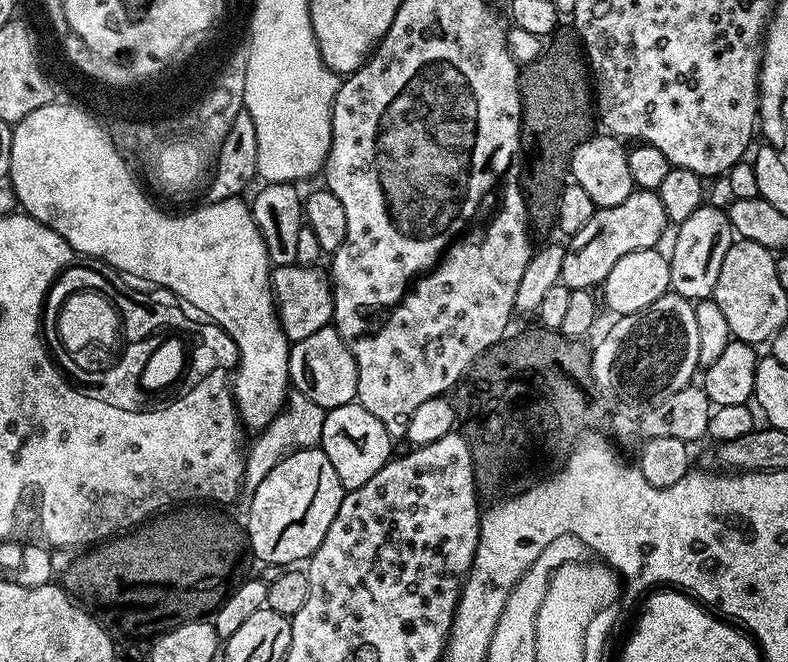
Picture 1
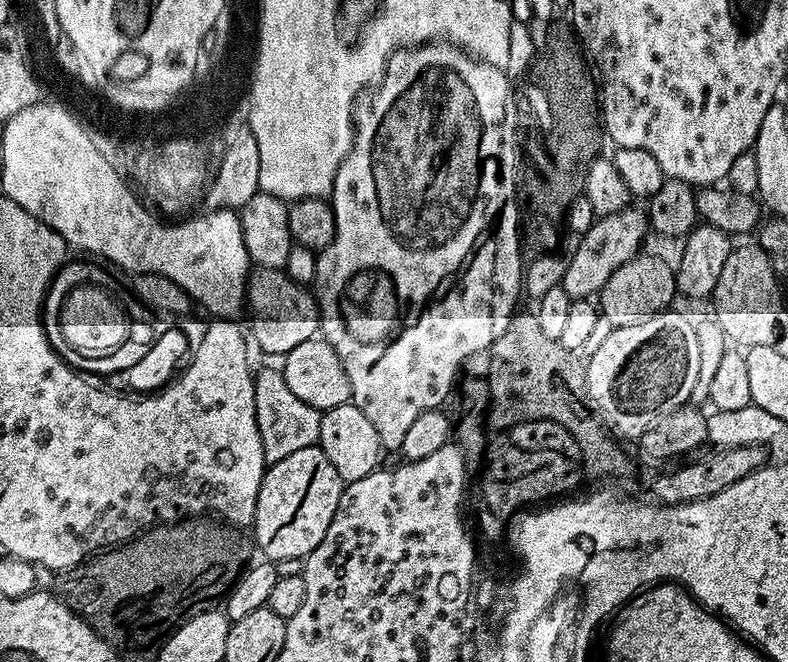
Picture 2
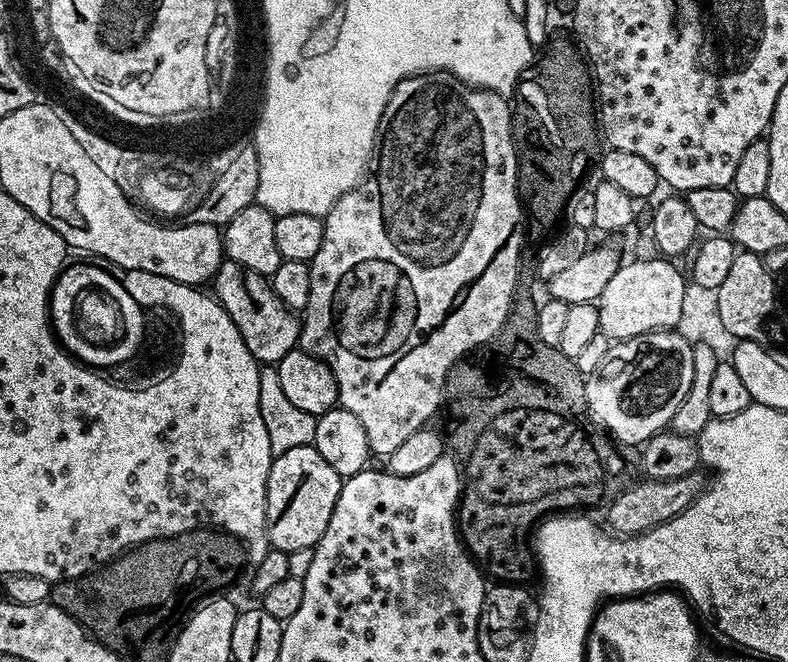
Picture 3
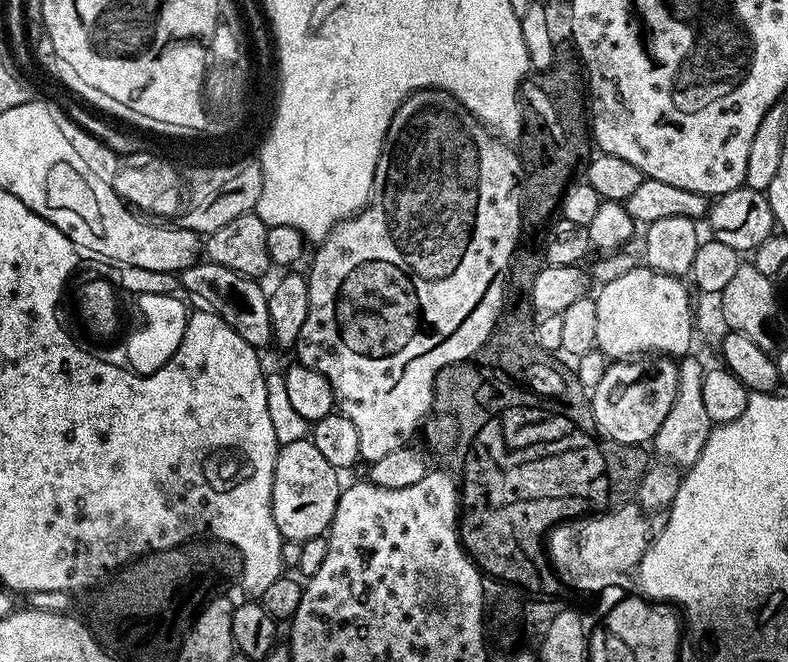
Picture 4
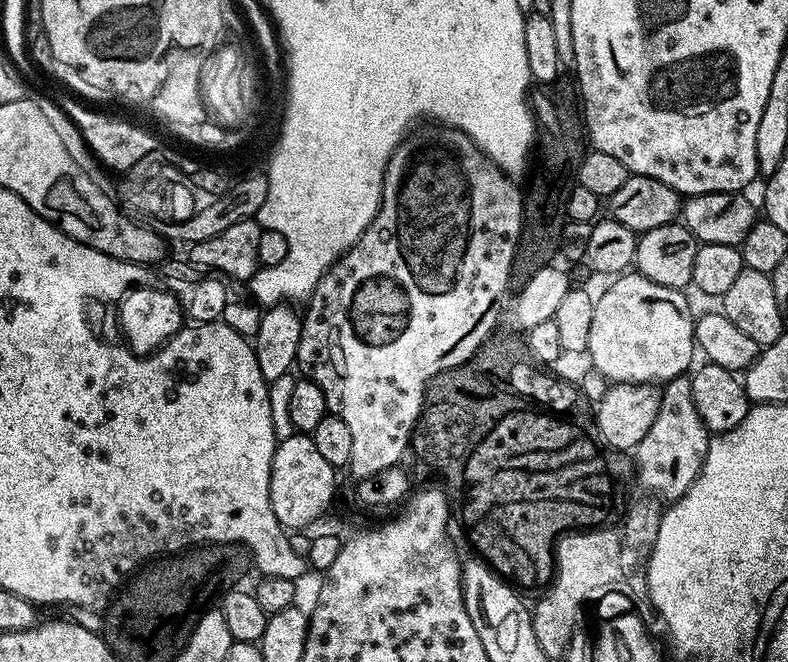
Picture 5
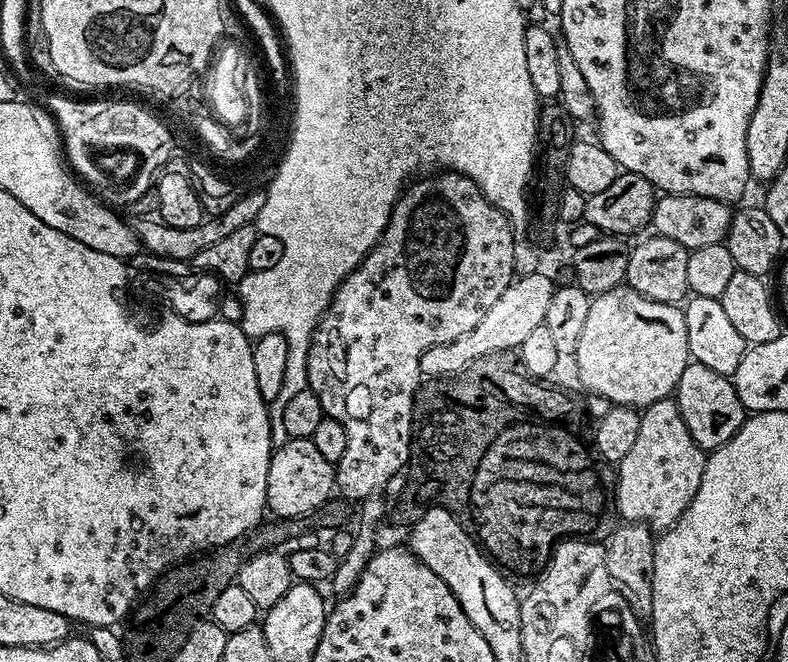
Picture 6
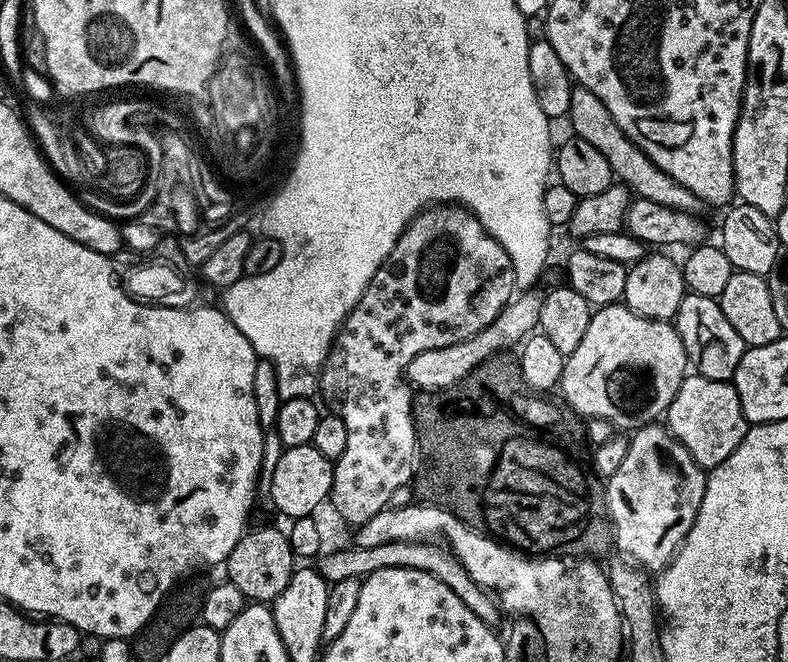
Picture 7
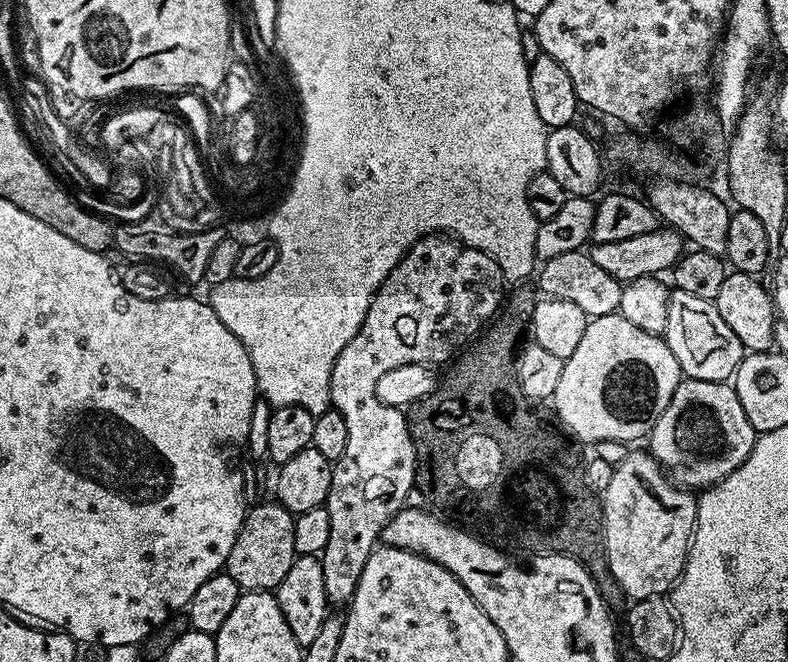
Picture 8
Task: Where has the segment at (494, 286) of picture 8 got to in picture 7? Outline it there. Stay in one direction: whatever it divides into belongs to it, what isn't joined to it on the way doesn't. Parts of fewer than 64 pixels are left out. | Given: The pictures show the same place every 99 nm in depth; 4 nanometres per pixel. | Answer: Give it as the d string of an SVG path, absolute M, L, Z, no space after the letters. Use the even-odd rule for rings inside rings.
M433 204L431 208L425 208L413 218L404 228L404 233L398 238L394 250L382 262L382 266L370 278L370 282L364 286L364 293L359 302L350 310L350 314L345 318L342 327L337 331L336 339L332 341L332 348L328 351L326 362L320 371L319 395L324 395L323 403L331 411L346 422L348 437L346 438L346 450L334 461L332 470L332 490L330 493L330 504L336 507L336 512L348 524L368 524L376 515L383 513L385 509L393 503L392 495L403 486L407 480L413 479L418 468L418 449L416 447L416 427L412 421L412 402L414 399L413 389L410 387L406 373L410 358L418 358L422 350L434 350L442 346L457 344L463 340L468 340L474 334L478 334L490 324L505 308L508 301L513 299L516 288L516 275L514 266L510 262L510 254L502 250L502 246L496 239L488 234L488 231L478 222L478 218L468 209L460 207L459 204Z

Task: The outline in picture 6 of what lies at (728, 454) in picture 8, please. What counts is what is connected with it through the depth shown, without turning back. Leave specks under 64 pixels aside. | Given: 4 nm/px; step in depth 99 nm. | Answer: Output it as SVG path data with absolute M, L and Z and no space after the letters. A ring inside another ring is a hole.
M689 362L686 370L682 370L682 378L678 378L674 399L694 442L705 450L721 448L744 425L746 419L746 410L731 379L710 370L710 366Z

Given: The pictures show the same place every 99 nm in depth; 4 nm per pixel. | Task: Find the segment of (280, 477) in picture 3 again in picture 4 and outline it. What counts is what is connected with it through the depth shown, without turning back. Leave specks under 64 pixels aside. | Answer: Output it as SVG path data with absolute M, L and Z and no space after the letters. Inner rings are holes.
M311 439L279 445L272 483L272 513L285 540L309 542L315 536L323 537L332 527L342 491L342 483L336 476L339 476L337 469L332 468L326 458L322 458L318 446L314 446Z

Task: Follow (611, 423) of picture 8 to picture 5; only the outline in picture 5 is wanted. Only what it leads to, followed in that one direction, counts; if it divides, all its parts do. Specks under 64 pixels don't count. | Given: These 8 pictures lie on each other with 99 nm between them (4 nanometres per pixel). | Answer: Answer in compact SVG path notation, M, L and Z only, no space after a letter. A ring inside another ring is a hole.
M635 270L617 275L609 284L612 285L601 296L595 297L594 322L590 322L590 342L586 353L587 359L592 359L591 367L612 384L660 386L676 376L685 375L693 367L694 353L694 312L688 309L685 293L679 288L658 286Z

